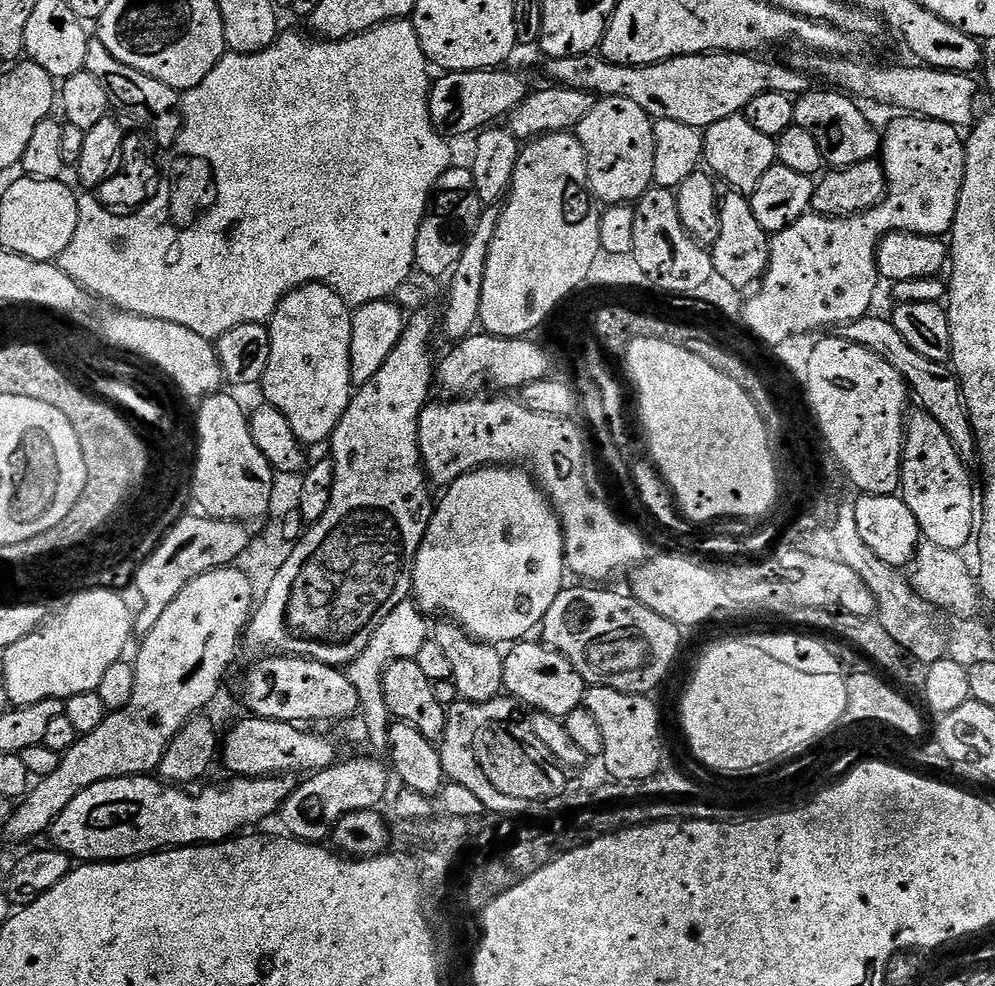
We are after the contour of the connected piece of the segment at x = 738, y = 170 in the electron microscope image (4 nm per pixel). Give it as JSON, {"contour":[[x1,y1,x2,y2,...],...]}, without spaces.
{"contour":[[747,115,722,118,722,122,714,122,709,128,703,129,702,135,704,138,703,163,707,171,717,181,728,184,735,192,741,192,746,197,751,197,758,182,762,182,762,174,766,174,770,166,778,163,775,139,762,134,758,126,750,123]]}

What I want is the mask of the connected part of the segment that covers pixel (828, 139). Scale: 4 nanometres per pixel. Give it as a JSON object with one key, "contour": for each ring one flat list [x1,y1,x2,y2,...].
{"contour":[[809,90,795,101,794,118,802,130,808,131,814,142,824,151,824,163,833,169,849,168,873,159,881,151,882,136,868,121,861,105,853,97,840,90]]}

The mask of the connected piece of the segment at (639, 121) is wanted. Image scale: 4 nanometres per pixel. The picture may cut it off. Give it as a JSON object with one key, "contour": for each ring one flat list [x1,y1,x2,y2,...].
{"contour":[[606,96,593,103,590,114,574,129,588,159,588,186,605,205,635,202,654,184,653,119,630,98]]}

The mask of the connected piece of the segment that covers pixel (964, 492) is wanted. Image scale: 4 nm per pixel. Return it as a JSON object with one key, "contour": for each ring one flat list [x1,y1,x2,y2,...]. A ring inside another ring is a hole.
{"contour":[[913,411,906,420,904,460,900,463,899,495,918,518,921,537,942,550,960,552,971,545,978,524,978,496,972,493,969,465,954,450,954,442,929,412]]}

